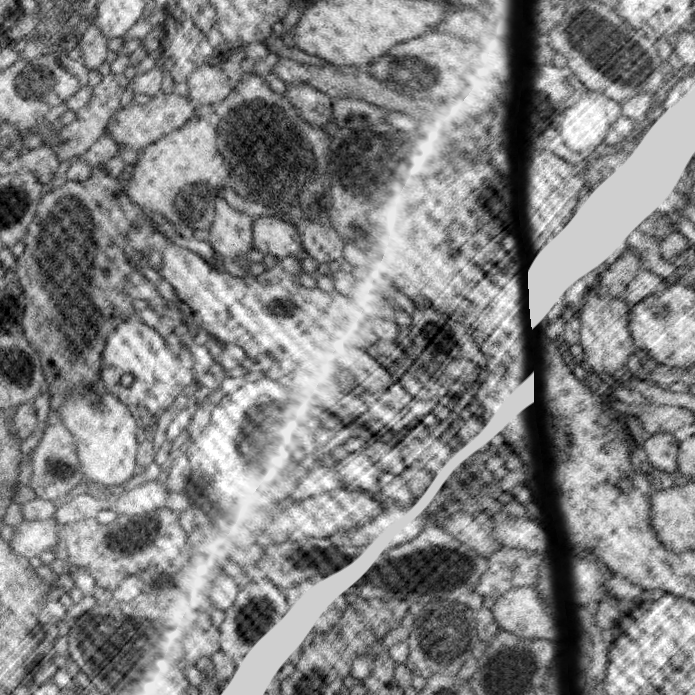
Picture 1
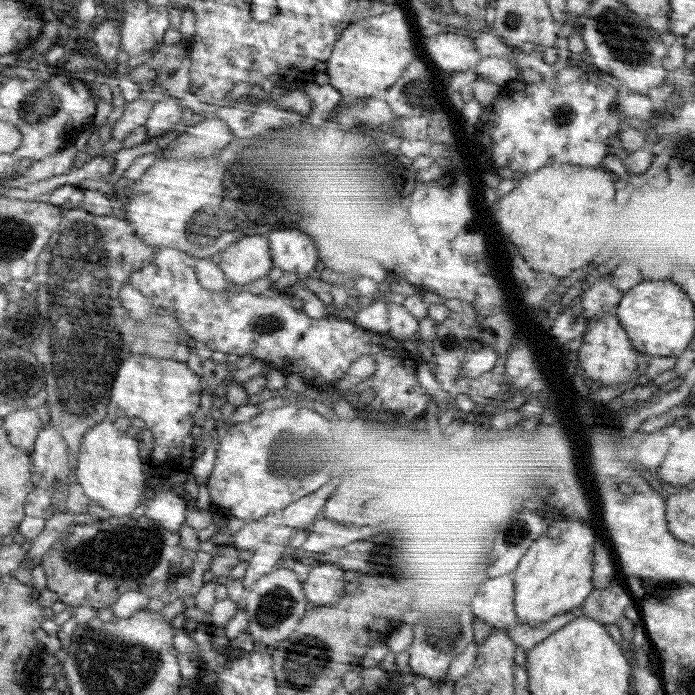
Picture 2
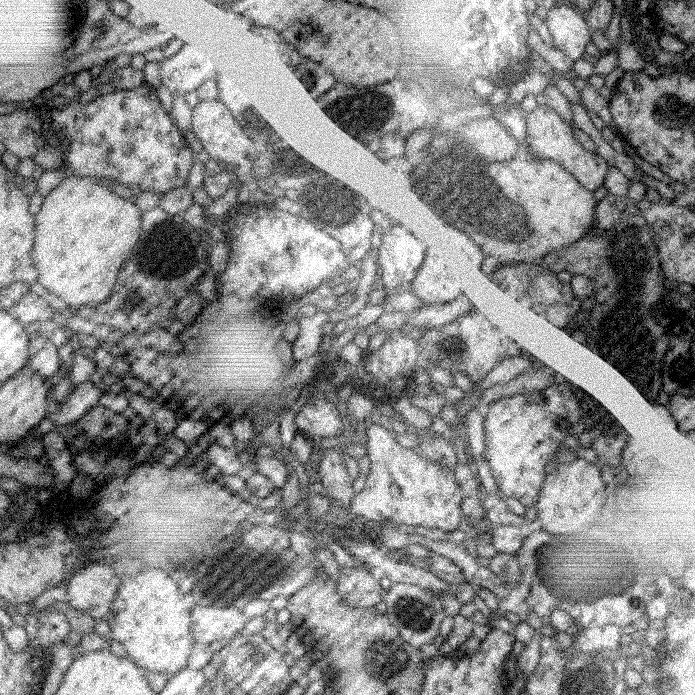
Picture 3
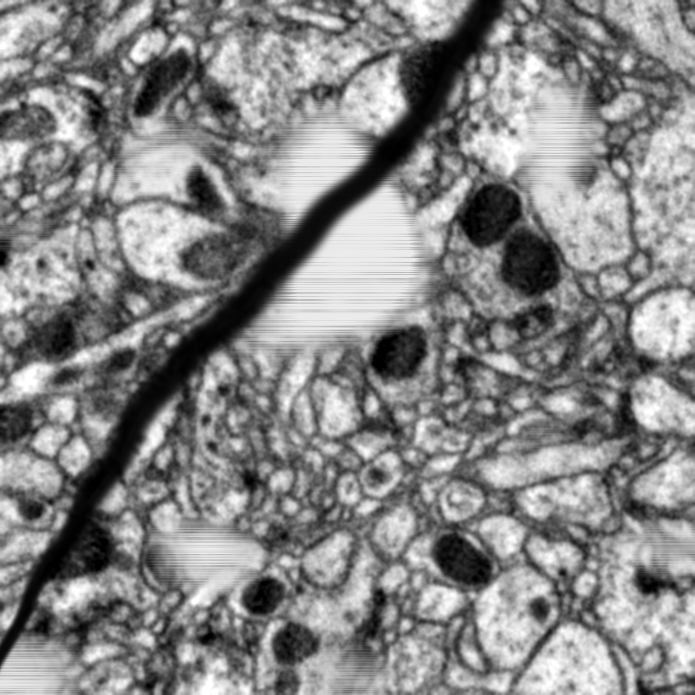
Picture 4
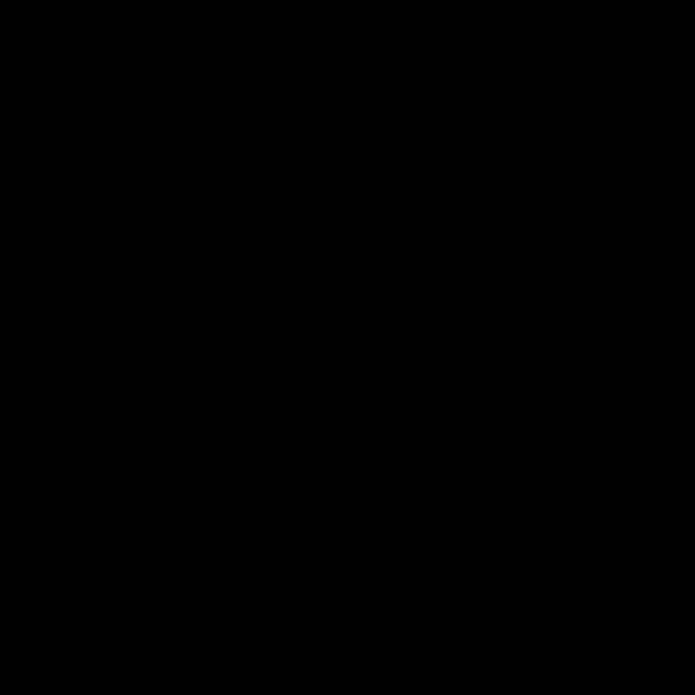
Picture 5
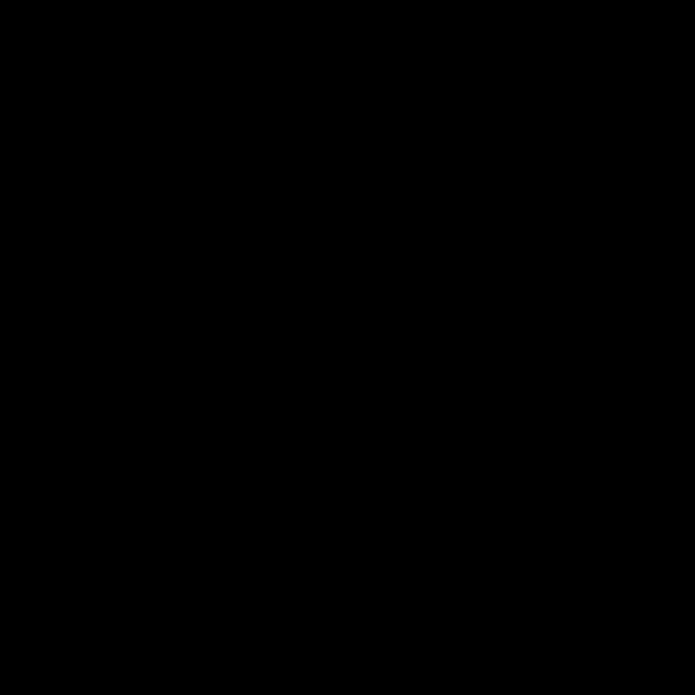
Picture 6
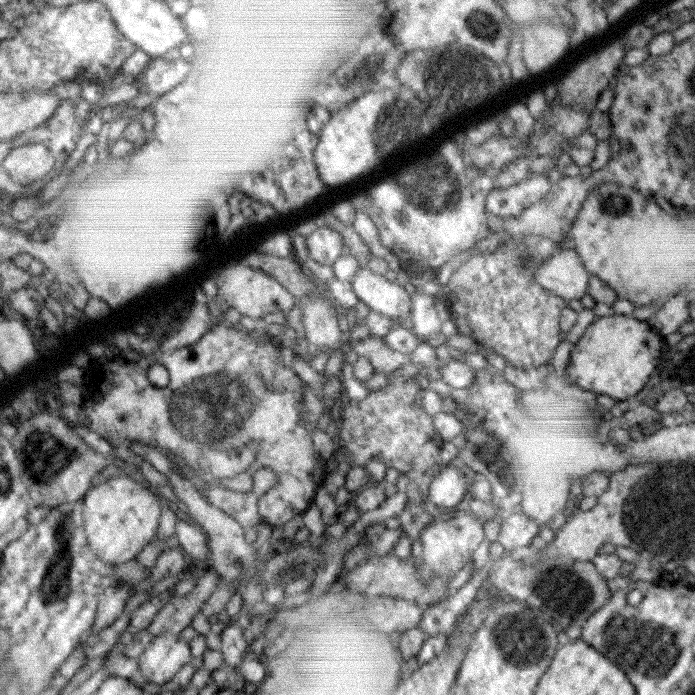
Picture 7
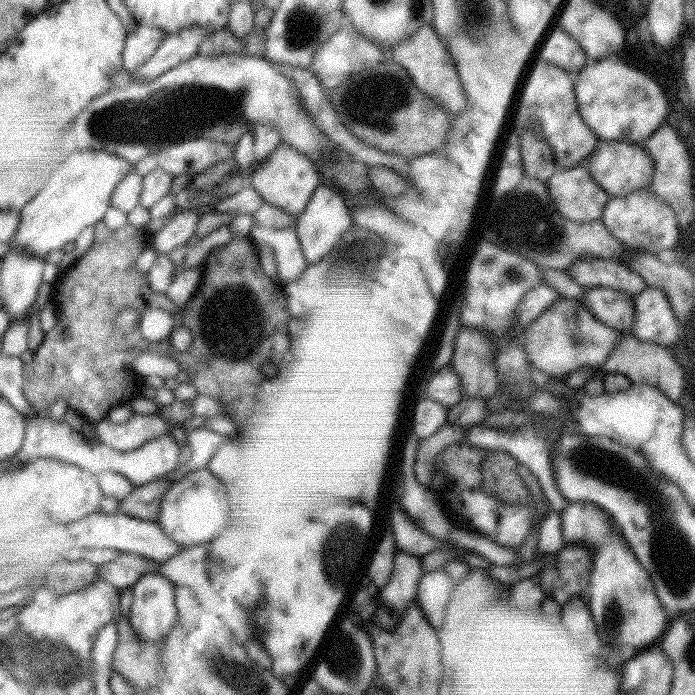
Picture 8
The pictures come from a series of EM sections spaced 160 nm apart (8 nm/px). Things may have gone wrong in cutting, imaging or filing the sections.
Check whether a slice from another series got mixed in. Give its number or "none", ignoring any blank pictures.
8

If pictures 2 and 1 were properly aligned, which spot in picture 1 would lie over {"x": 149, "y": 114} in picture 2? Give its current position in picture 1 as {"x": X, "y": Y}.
{"x": 133, "y": 92}

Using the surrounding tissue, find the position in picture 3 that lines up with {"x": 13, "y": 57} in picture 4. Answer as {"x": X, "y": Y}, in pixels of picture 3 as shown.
{"x": 692, "y": 48}

